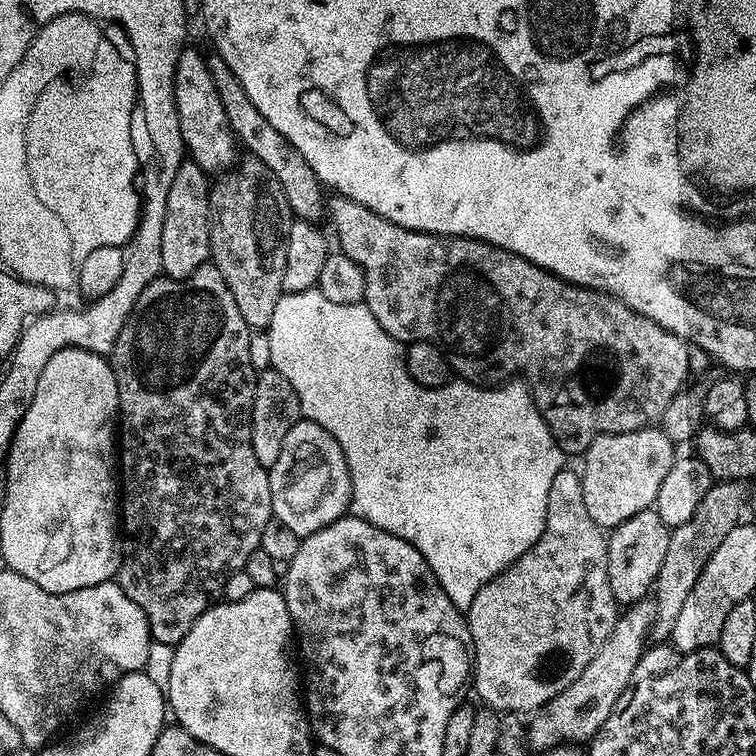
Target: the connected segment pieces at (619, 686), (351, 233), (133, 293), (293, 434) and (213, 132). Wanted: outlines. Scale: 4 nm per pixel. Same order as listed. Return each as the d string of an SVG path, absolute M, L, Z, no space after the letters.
M645 598L634 604L634 612L630 616L626 614L622 622L616 622L606 642L602 642L602 650L594 654L590 666L586 666L586 670L582 670L576 681L566 686L566 690L562 690L562 694L555 696L549 704L545 704L535 713L536 721L531 721L529 729L529 739L533 749L547 750L565 742L580 742L576 740L584 739L587 741L596 735L597 730L606 722L606 718L610 718L614 702L618 702L622 690L628 688L630 678L638 666L640 661L638 654L645 653L638 652L638 648L646 648L640 641L642 618L646 616L640 616L642 614L640 610L657 610L655 599Z
M339 194L329 195L326 200L326 216L332 219L332 228L336 231L339 251L354 261L359 268L364 269L364 298L371 314L381 323L382 329L388 331L399 342L426 342L439 348L448 361L448 367L456 372L461 381L481 386L496 386L507 381L515 372L524 372L527 368L540 368L544 377L537 388L531 389L536 409L548 423L553 438L566 454L583 454L596 440L596 437L609 432L633 432L639 428L655 425L661 419L669 405L669 399L685 387L688 376L689 345L680 336L667 332L662 326L652 323L650 318L638 314L630 306L611 296L609 292L601 292L595 288L581 288L578 284L570 284L567 280L538 267L534 262L522 258L505 248L495 248L482 240L470 240L467 236L433 236L430 232L410 232L407 228L398 226L378 214L374 214L366 206L354 202Z
M159 211L143 213L142 230L138 230L132 235L130 247L126 252L124 273L108 293L95 297L94 302L87 305L92 314L84 316L84 336L76 334L76 340L82 342L82 348L86 351L94 352L97 356L107 357L116 345L122 326L128 320L128 315L134 310L142 290L146 290L146 286L150 286L150 282L161 279L163 221L163 215Z
M305 418L300 419L286 434L278 462L268 469L272 514L290 526L298 537L306 537L333 524L349 511L351 475L338 442L330 433Z
M185 47L178 58L174 96L178 126L182 126L187 155L203 172L215 174L226 171L236 160L238 141L228 124L226 110L222 110L222 98L218 98L218 90L214 90L214 80L210 78L207 61L192 48Z

